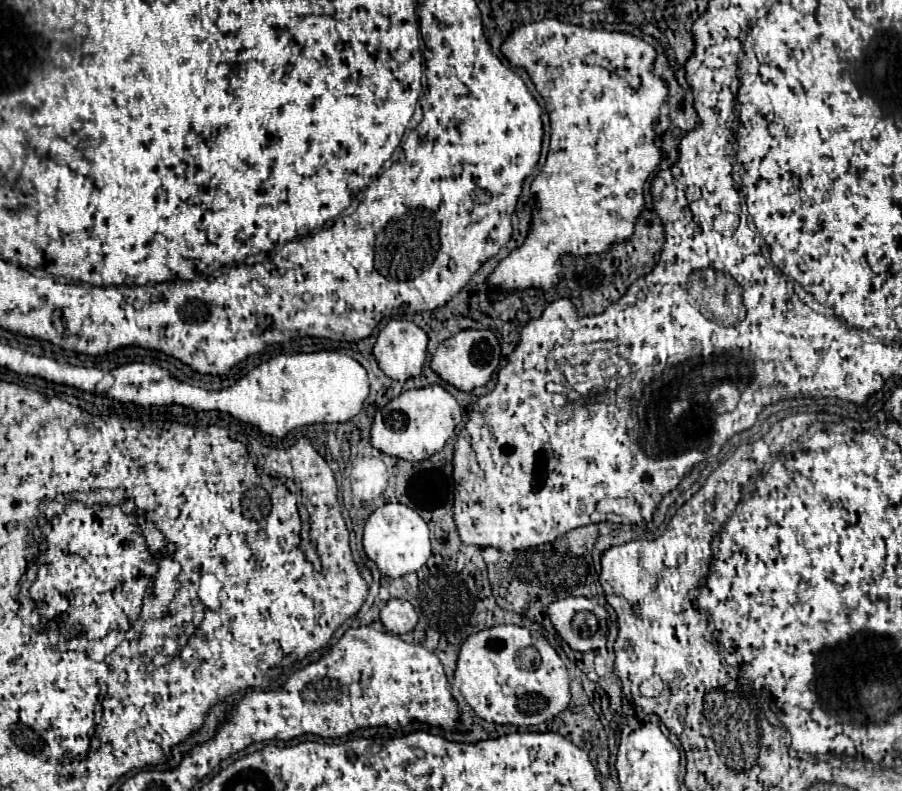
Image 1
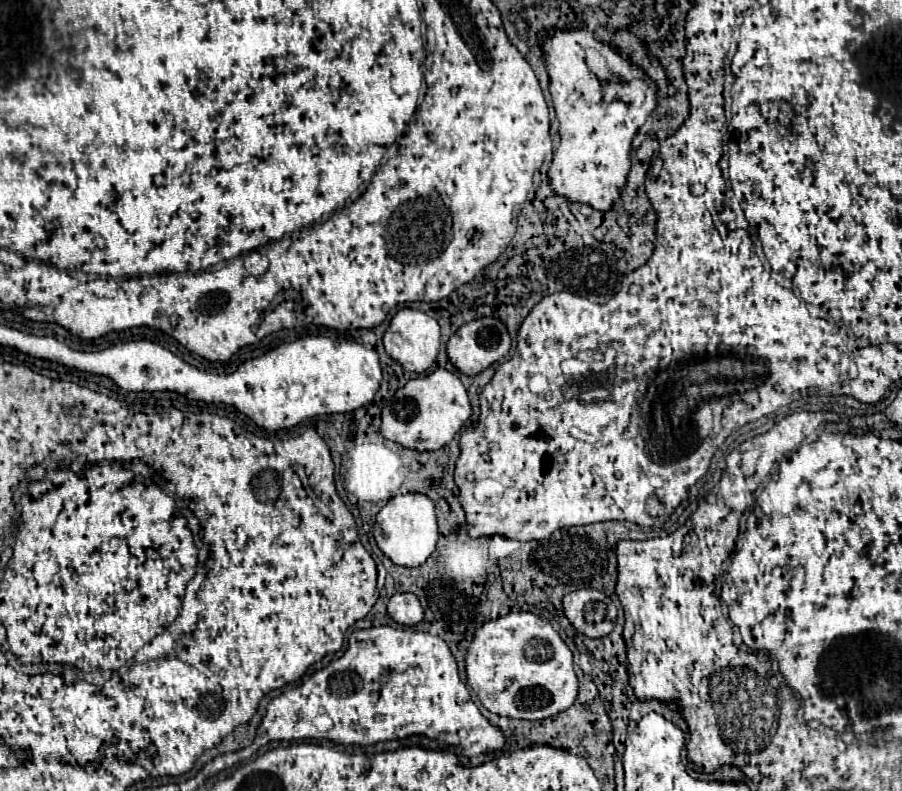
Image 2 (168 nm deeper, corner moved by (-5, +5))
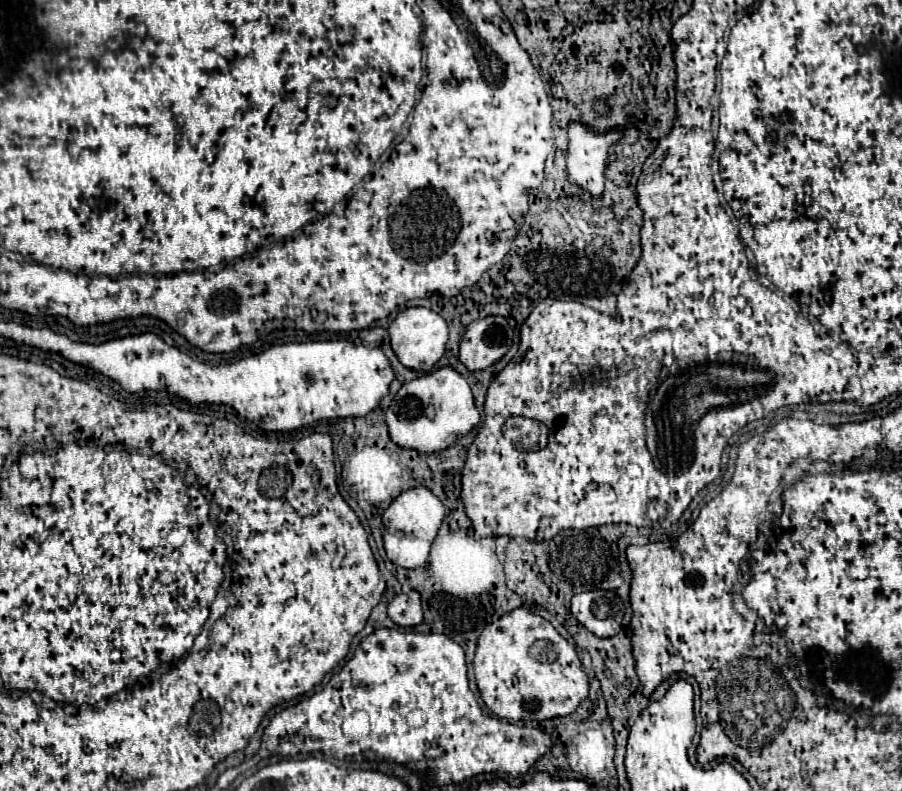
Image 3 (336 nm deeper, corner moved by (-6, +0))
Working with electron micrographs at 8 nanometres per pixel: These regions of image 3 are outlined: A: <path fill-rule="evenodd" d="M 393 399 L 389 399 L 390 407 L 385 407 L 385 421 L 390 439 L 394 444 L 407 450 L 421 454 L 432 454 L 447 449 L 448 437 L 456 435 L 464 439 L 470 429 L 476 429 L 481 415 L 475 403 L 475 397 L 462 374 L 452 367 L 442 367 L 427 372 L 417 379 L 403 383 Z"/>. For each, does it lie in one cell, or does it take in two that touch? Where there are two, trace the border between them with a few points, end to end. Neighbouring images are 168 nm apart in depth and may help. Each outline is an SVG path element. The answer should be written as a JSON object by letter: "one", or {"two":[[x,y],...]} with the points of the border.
{"A":"one"}

